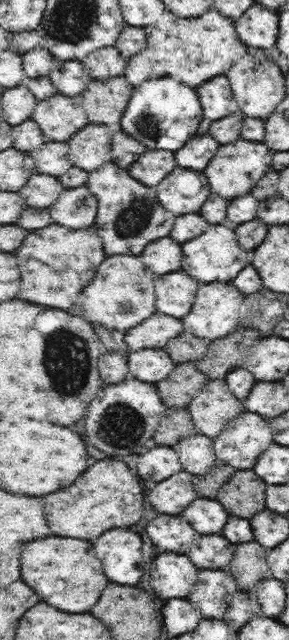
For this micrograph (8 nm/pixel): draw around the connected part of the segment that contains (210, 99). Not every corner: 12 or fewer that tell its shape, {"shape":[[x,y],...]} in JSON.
{"shape":[[209,79],[196,92],[213,122],[239,110],[229,79]]}

